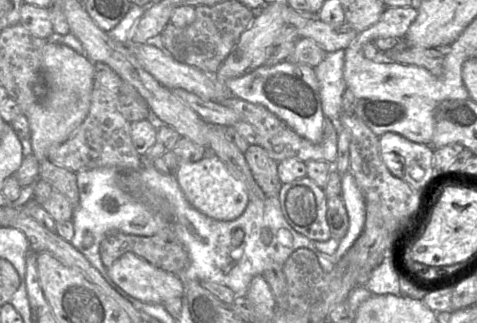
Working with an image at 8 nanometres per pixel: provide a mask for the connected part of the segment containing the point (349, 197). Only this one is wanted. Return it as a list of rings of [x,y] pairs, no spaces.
[[[349,173],[340,175],[342,180],[342,201],[349,216],[349,229],[340,240],[339,247],[331,256],[333,264],[338,263],[350,248],[362,237],[366,228],[364,198],[358,189],[353,176]]]

